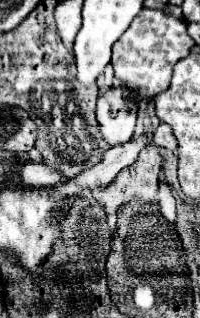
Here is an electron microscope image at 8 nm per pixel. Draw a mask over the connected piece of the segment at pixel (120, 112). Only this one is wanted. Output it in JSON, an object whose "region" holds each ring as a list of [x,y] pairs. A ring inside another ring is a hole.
{"region":[[[127,84],[111,86],[103,96],[97,98],[97,122],[103,138],[109,146],[119,146],[133,136],[135,130],[135,100]]]}

